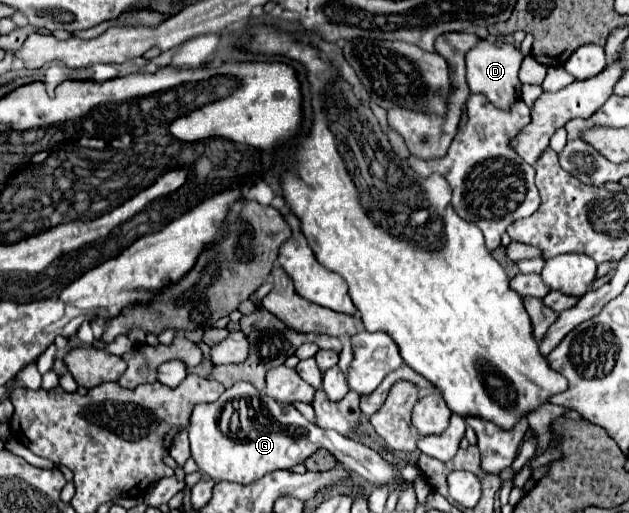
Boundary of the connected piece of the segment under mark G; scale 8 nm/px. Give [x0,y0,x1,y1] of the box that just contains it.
[187,382,401,486]

